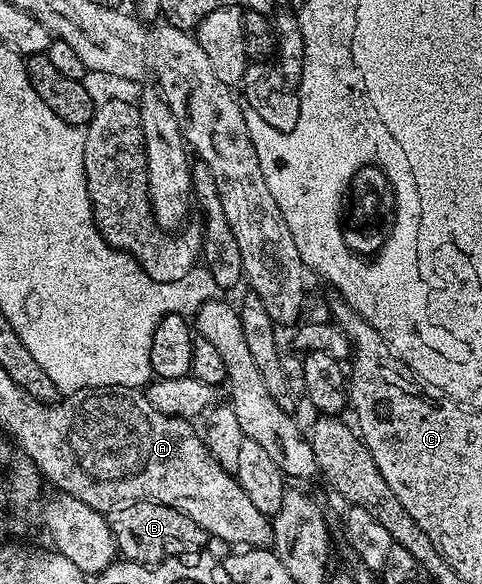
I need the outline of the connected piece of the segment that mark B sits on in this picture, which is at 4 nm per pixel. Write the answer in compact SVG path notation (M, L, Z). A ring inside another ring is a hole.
M138 500L134 504L123 504L122 507L113 509L108 519L117 551L135 564L153 566L167 558L178 558L183 554L190 554L193 548L202 550L206 546L206 531L196 526L192 518L188 518L172 506Z

